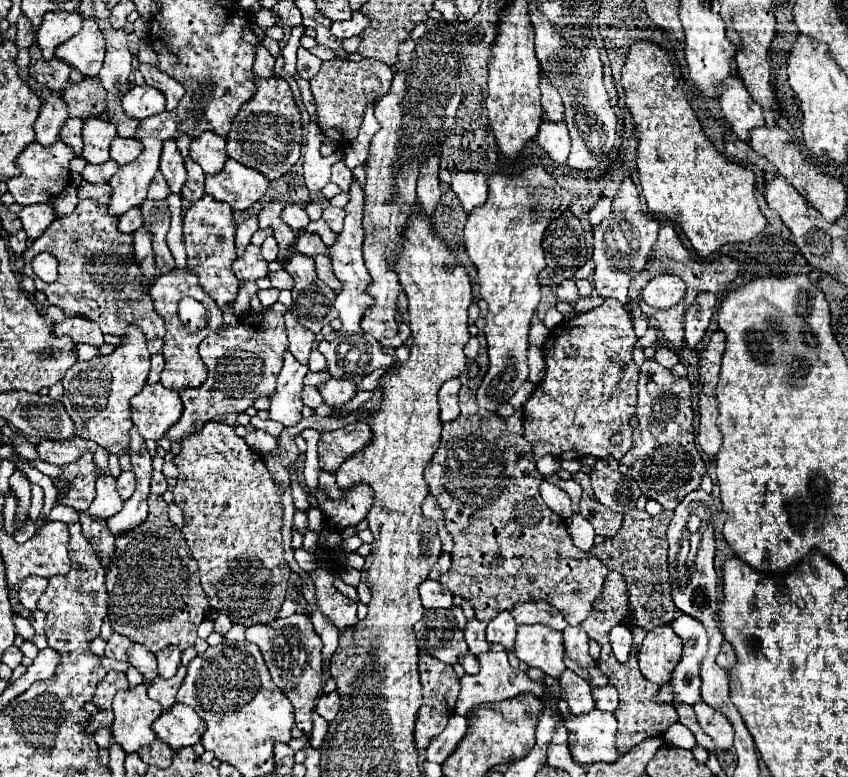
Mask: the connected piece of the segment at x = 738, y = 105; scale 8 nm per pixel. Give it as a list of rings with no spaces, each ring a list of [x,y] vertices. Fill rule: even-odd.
[[[730,77],[726,81],[724,93],[720,97],[720,107],[740,141],[750,139],[750,129],[764,125],[762,107],[748,95],[740,77]]]

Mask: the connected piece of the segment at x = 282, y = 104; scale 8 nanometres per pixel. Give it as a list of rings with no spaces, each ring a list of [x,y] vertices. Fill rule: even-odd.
[[[254,75],[256,93],[246,101],[232,119],[232,129],[226,135],[226,153],[246,167],[262,171],[270,181],[288,173],[302,157],[302,123],[300,109],[294,103],[292,89],[284,77]]]

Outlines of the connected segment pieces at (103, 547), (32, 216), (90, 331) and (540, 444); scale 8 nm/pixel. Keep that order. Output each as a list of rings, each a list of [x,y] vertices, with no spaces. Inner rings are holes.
[[[78,511],[78,515],[80,515],[80,523],[82,523],[82,531],[84,531],[86,539],[90,539],[98,547],[102,565],[108,569],[108,561],[114,551],[114,535],[110,533],[106,519],[90,517],[86,511]]]
[[[40,203],[40,205],[28,205],[18,213],[24,231],[28,233],[28,237],[38,239],[48,227],[50,223],[56,219],[50,203]]]
[[[72,315],[72,317],[66,317],[62,323],[56,323],[54,335],[56,337],[70,335],[74,343],[90,343],[94,347],[100,347],[104,343],[104,335],[98,323],[90,321],[84,315]]]
[[[604,299],[602,305],[578,313],[576,317],[562,321],[556,325],[542,351],[544,351],[544,363],[546,363],[546,375],[542,383],[536,385],[532,397],[522,405],[524,409],[524,437],[532,445],[532,457],[538,461],[544,455],[554,455],[562,461],[580,459],[586,455],[592,455],[596,459],[614,457],[616,461],[626,455],[632,447],[632,427],[628,425],[630,417],[636,411],[636,383],[638,383],[638,367],[632,361],[632,349],[636,345],[636,335],[632,329],[632,317],[624,309],[622,303],[616,299]],[[620,431],[624,435],[624,441],[614,447],[610,443],[610,437]]]

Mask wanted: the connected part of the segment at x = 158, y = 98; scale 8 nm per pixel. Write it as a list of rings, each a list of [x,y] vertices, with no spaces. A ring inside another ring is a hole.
[[[136,85],[122,99],[122,107],[126,115],[134,119],[146,119],[150,115],[162,113],[164,105],[166,105],[164,95],[150,85]]]

